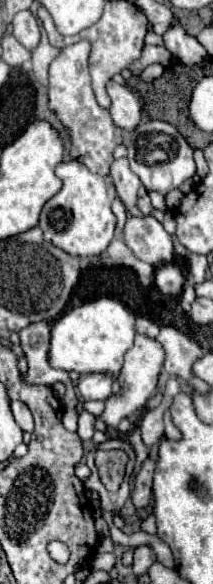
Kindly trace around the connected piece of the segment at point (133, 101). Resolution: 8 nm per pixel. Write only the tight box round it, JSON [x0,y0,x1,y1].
[107,82,141,130]

